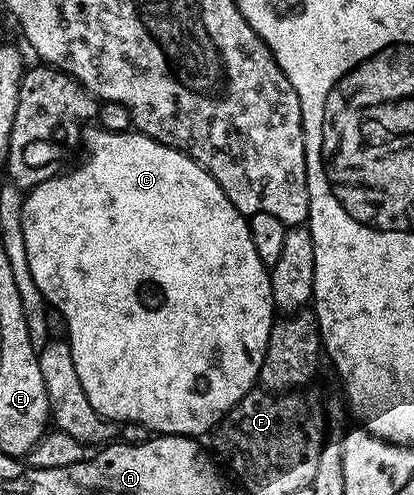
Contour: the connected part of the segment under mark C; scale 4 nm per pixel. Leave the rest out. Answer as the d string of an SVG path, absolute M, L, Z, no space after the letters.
M89 125L83 131L83 147L84 143L89 152L74 171L66 170L53 179L43 181L24 196L21 224L31 277L35 277L35 285L39 285L39 293L43 293L46 304L65 319L71 358L79 382L102 418L117 425L138 423L157 435L201 437L204 431L205 434L212 432L225 412L231 410L248 391L254 390L258 382L269 330L275 322L270 268L265 267L263 261L259 261L259 253L255 253L248 218L231 205L215 177L208 175L191 157L142 135L136 129L111 133L102 127Z

